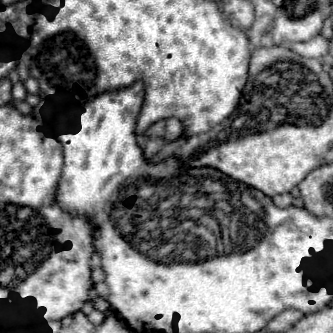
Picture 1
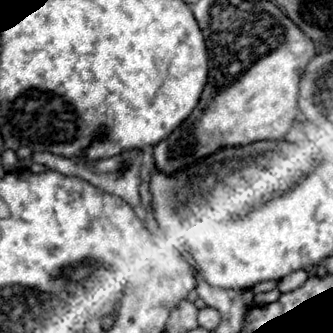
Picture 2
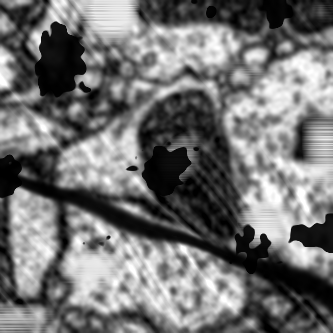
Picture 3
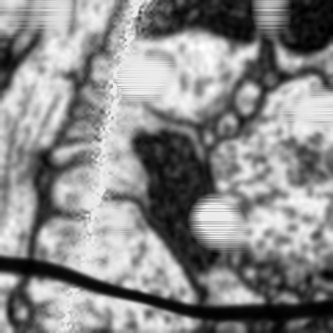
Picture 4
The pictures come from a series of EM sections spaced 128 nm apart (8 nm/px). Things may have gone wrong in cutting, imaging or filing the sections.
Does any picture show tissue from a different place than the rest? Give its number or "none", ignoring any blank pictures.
none

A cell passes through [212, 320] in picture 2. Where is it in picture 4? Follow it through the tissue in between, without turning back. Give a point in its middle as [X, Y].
[248, 99]

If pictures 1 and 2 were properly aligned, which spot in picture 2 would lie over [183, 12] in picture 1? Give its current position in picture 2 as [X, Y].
[108, 6]

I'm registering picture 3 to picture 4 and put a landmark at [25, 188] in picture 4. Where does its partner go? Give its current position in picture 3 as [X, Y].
[43, 158]

